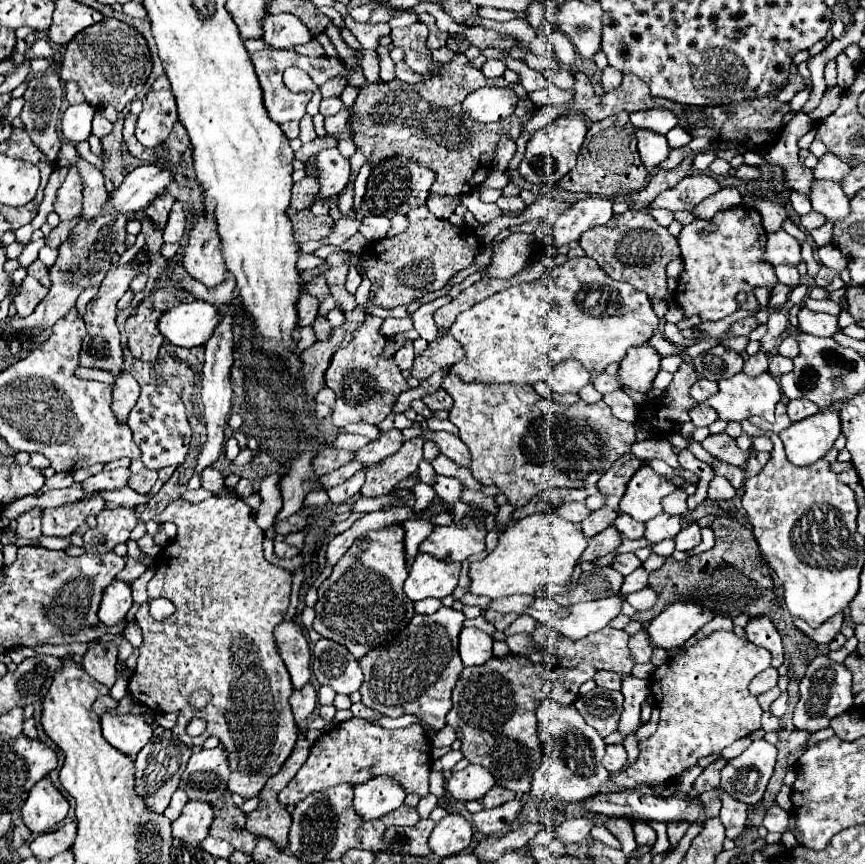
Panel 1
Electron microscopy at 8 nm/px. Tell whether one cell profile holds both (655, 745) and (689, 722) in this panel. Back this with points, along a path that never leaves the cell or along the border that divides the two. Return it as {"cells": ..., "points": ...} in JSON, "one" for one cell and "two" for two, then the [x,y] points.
{"cells":"one","points":[[670,732]]}

